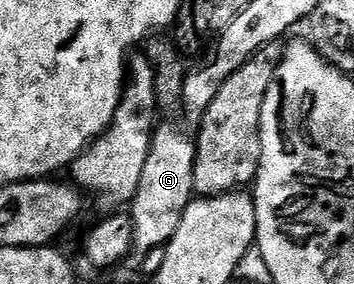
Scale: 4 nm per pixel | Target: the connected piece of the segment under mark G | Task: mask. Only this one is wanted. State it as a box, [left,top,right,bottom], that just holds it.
[128,121,195,265]

